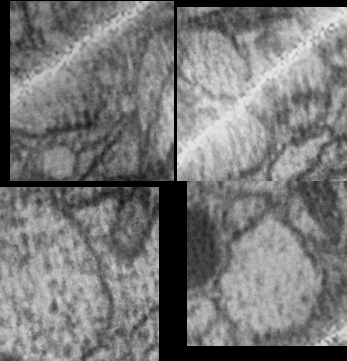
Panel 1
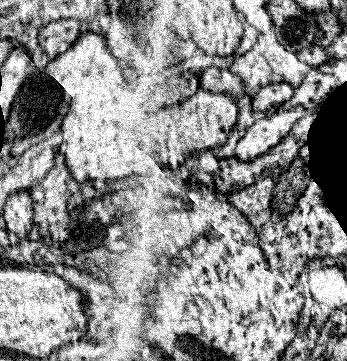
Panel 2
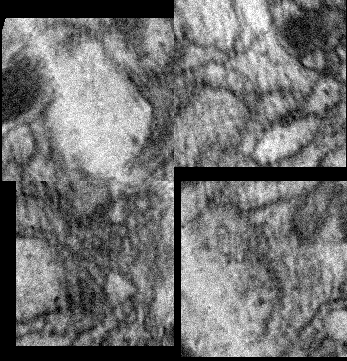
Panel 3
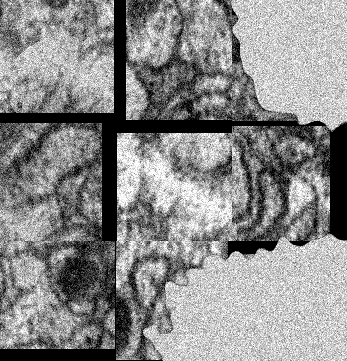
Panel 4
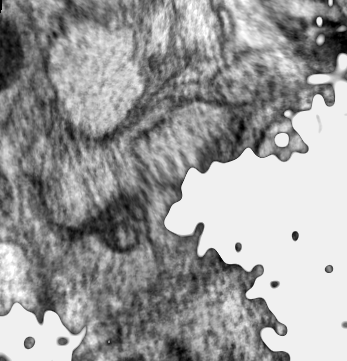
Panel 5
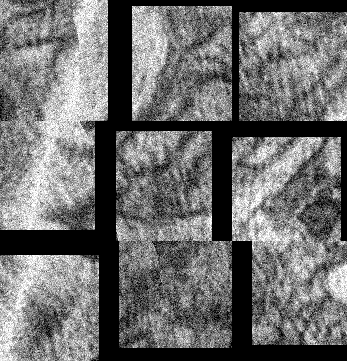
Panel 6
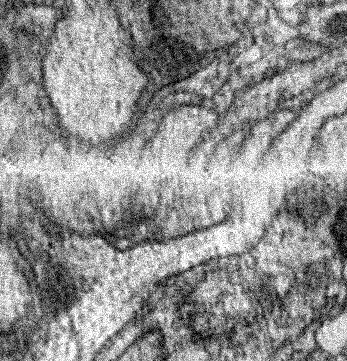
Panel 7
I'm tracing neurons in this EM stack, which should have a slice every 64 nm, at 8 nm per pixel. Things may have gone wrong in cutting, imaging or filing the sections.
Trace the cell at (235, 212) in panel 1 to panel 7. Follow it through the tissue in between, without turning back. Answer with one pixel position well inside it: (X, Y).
(39, 21)

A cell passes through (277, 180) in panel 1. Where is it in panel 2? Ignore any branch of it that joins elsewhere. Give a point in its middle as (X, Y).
(269, 131)

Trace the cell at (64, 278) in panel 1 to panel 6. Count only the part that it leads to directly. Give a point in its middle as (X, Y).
(207, 281)

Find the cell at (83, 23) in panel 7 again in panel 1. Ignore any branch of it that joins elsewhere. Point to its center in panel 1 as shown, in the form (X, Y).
(267, 289)

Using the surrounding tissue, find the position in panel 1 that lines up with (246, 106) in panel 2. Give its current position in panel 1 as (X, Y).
(275, 127)

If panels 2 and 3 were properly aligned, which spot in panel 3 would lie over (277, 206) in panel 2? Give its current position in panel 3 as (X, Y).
(300, 233)

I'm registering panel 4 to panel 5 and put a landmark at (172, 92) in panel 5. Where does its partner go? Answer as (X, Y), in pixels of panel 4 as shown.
(180, 102)

